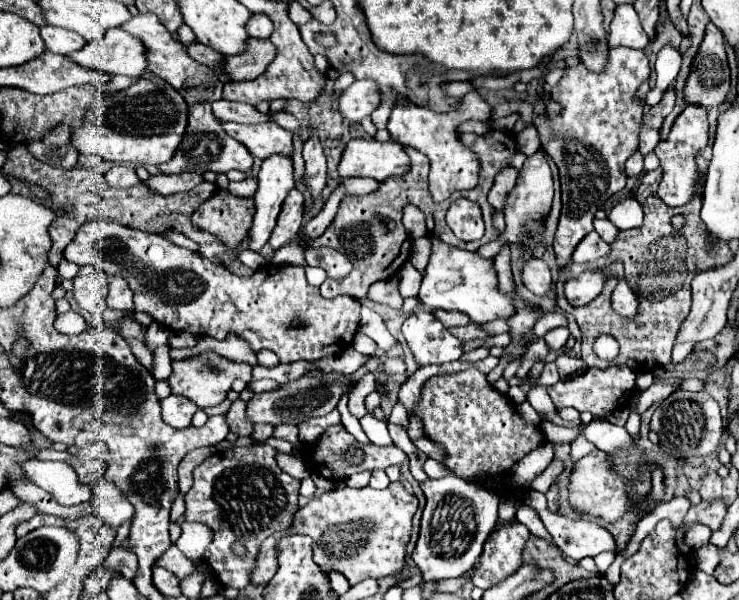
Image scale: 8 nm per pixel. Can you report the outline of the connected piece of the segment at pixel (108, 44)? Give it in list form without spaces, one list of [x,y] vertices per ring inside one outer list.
[[[110,29],[102,39],[90,41],[82,49],[72,51],[66,57],[78,63],[80,67],[106,71],[112,77],[140,77],[148,69],[140,39],[128,35],[122,29]]]

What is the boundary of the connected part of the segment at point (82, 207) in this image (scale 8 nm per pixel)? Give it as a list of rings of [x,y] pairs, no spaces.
[[[24,143],[12,145],[12,151],[8,153],[8,159],[4,163],[4,171],[18,177],[18,179],[38,183],[54,195],[54,201],[46,203],[50,209],[60,213],[60,217],[52,223],[52,229],[50,229],[50,237],[52,237],[50,265],[54,265],[54,267],[60,263],[62,253],[64,253],[66,245],[72,241],[72,237],[76,235],[78,227],[84,221],[96,221],[96,219],[112,219],[112,221],[118,221],[122,225],[132,227],[132,229],[140,229],[140,231],[148,231],[148,233],[162,233],[162,231],[174,227],[174,229],[182,231],[186,237],[190,237],[192,241],[196,241],[200,245],[200,255],[204,255],[212,263],[228,267],[236,259],[236,253],[230,251],[220,239],[216,239],[214,235],[208,235],[204,231],[196,231],[196,227],[192,227],[192,223],[190,223],[192,211],[196,211],[196,207],[200,207],[200,203],[204,203],[206,199],[210,199],[218,191],[218,187],[214,183],[202,181],[192,191],[174,193],[170,197],[148,193],[144,183],[138,183],[130,189],[116,189],[116,187],[110,187],[106,183],[104,175],[96,173],[94,169],[86,169],[86,167],[56,169],[52,165],[40,163],[36,157],[32,157],[26,151]]]

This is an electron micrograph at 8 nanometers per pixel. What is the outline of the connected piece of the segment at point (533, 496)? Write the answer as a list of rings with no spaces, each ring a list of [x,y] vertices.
[[[528,491],[524,495],[524,503],[538,509],[538,515],[546,527],[546,531],[554,537],[556,545],[574,561],[582,557],[594,557],[602,551],[614,551],[612,535],[600,527],[596,521],[588,521],[582,517],[568,519],[548,510],[547,499],[540,491]]]

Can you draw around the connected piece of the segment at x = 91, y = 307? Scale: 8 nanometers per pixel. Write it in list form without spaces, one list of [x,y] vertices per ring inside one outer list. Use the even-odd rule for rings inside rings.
[[[96,271],[86,277],[74,279],[74,297],[82,309],[88,313],[102,313],[106,309],[108,281],[106,275]]]

